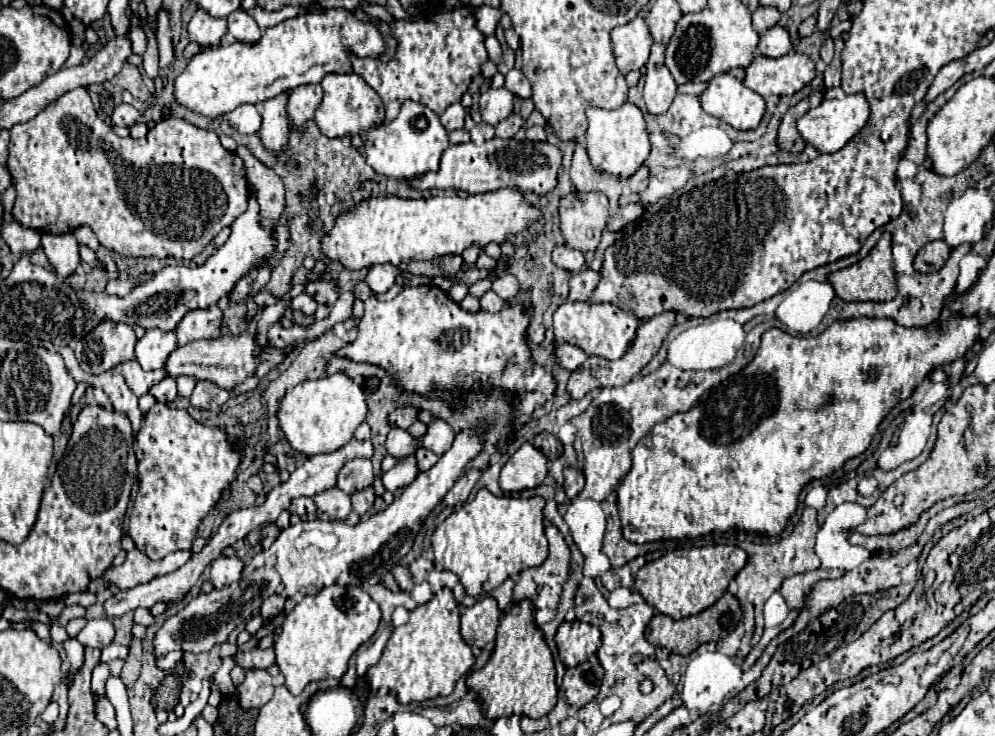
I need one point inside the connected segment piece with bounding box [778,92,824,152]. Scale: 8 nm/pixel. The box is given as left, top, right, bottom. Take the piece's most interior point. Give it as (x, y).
(788, 137)

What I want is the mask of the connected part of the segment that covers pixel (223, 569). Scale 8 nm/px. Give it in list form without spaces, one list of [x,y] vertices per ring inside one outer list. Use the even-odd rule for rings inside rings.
[[[220,556],[210,566],[210,582],[214,584],[214,588],[224,588],[240,578],[242,568],[244,568],[244,564],[240,558]]]

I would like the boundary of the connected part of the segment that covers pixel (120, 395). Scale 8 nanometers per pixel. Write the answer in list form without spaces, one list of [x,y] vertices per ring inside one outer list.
[[[112,370],[112,372],[106,372],[106,374],[100,374],[102,376],[102,390],[106,392],[106,396],[110,398],[113,408],[116,410],[122,410],[128,414],[130,422],[132,422],[133,436],[136,438],[140,426],[142,426],[142,420],[144,420],[144,414],[142,410],[138,408],[138,398],[134,396],[134,392],[126,386],[124,382],[124,376],[118,372],[118,370]]]

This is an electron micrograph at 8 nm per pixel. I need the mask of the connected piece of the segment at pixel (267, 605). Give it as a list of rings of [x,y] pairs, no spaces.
[[[278,594],[266,598],[264,604],[262,604],[262,610],[260,610],[260,616],[262,616],[264,620],[276,618],[276,616],[282,612],[282,608],[284,608],[284,600],[286,600],[286,598],[282,598],[282,596],[278,596]]]

